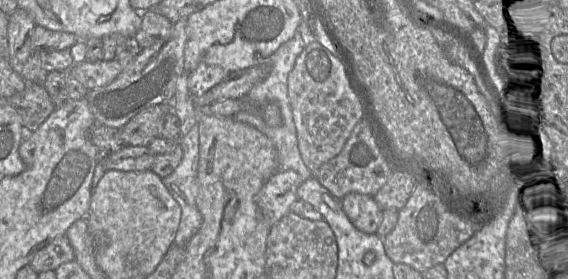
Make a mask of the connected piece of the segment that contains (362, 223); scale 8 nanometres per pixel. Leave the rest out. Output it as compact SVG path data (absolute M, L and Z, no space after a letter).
M352 192L342 199L342 207L357 229L367 234L377 232L383 220L383 210L374 197Z

